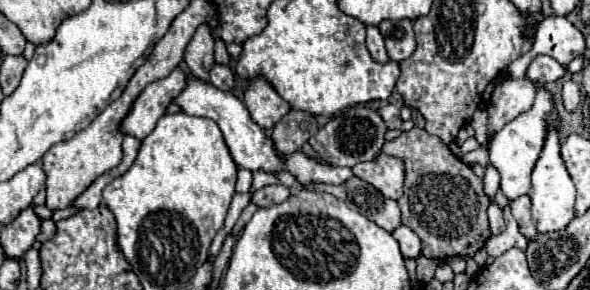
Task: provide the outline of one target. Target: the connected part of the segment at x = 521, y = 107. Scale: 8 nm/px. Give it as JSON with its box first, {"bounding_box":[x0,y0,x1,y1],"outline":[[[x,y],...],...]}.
{"bounding_box":[488,79,536,133],"outline":[[[506,79],[488,101],[488,117],[490,117],[490,131],[496,133],[508,121],[518,117],[520,113],[528,111],[534,103],[536,85],[528,79]]]}

